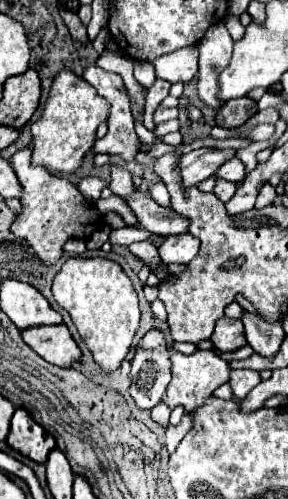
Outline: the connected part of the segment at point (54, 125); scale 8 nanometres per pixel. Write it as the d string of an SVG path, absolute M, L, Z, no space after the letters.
M61 70L51 84L47 104L43 114L37 122L31 124L31 138L33 138L33 164L45 166L47 170L55 172L73 172L81 166L83 156L93 148L95 132L101 122L109 118L109 104L101 98L91 84L87 84L81 76L71 70Z

